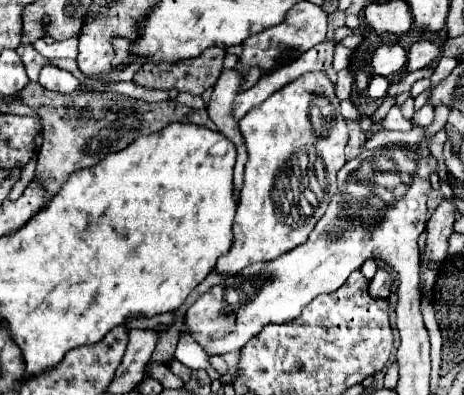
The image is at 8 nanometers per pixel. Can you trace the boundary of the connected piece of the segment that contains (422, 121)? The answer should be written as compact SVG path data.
M424 104L416 114L414 120L418 126L430 126L434 120L434 108L430 108L430 104Z

